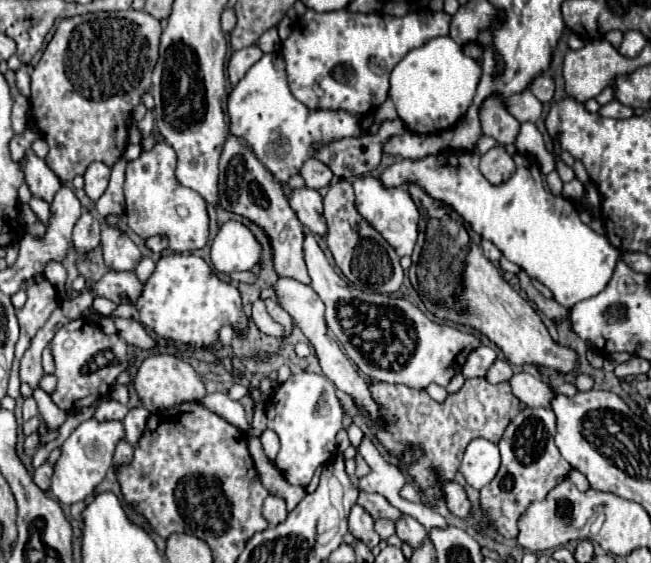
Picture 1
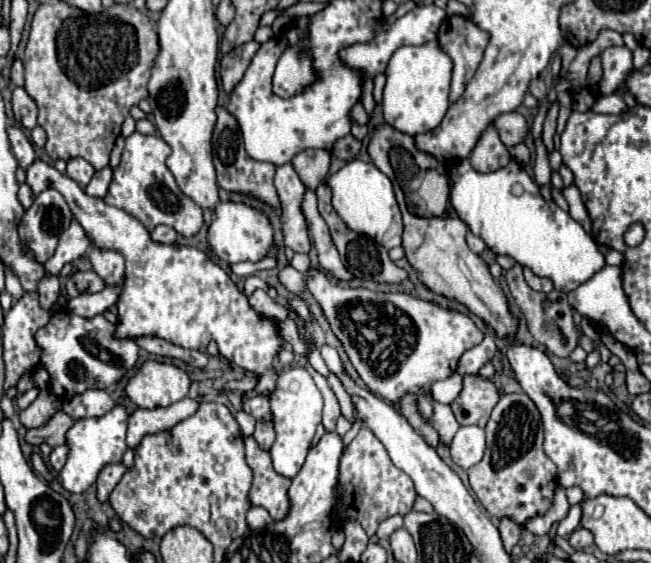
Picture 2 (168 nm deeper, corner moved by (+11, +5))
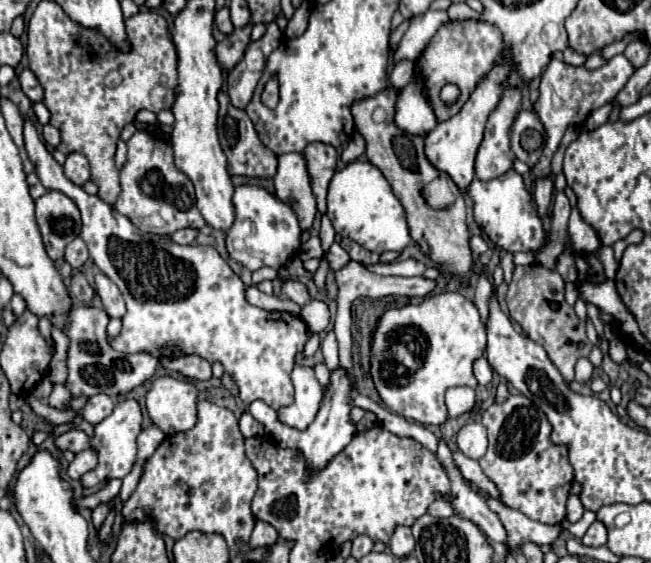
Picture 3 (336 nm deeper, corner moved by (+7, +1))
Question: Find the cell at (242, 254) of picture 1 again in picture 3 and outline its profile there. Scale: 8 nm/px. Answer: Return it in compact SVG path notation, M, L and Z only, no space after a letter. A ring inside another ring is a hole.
M240 185L234 191L236 221L226 231L226 249L232 259L242 263L246 269L256 271L260 267L278 269L286 261L294 259L300 253L302 229L292 213L292 207L280 201L274 193L268 193L258 185Z

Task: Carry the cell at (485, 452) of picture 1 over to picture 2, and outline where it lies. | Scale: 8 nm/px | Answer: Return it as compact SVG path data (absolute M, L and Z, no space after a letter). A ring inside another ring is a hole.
M478 425L460 427L450 443L452 461L458 467L462 467L464 471L468 471L472 465L480 463L480 457L484 457L484 449L486 449L484 429Z

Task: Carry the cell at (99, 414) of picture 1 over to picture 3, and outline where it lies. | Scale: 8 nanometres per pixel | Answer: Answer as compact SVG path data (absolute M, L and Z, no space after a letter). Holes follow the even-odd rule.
M94 395L94 397L88 399L88 403L86 403L84 411L82 411L82 417L84 417L88 423L96 425L96 423L100 423L104 417L108 417L108 415L112 413L112 409L114 409L112 397L108 397L108 395Z

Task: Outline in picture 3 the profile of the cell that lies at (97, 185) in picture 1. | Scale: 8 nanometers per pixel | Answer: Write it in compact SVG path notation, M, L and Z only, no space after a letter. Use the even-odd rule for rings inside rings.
M70 153L64 163L64 175L76 185L84 185L90 179L88 159L82 153Z

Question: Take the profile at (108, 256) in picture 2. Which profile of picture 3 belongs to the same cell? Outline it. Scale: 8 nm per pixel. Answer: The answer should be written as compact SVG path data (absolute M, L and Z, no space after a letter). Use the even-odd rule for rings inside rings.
M96 273L96 287L94 289L96 289L96 295L102 299L102 305L104 305L104 311L108 313L108 317L122 319L126 313L126 305L124 305L120 289L102 273Z

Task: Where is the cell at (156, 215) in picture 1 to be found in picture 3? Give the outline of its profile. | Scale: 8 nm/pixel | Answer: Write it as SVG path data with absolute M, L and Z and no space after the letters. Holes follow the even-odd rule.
M136 131L128 141L128 159L120 171L122 193L116 211L128 217L140 231L156 235L172 235L184 227L204 227L206 221L196 207L194 185L174 165L172 145L148 131Z

